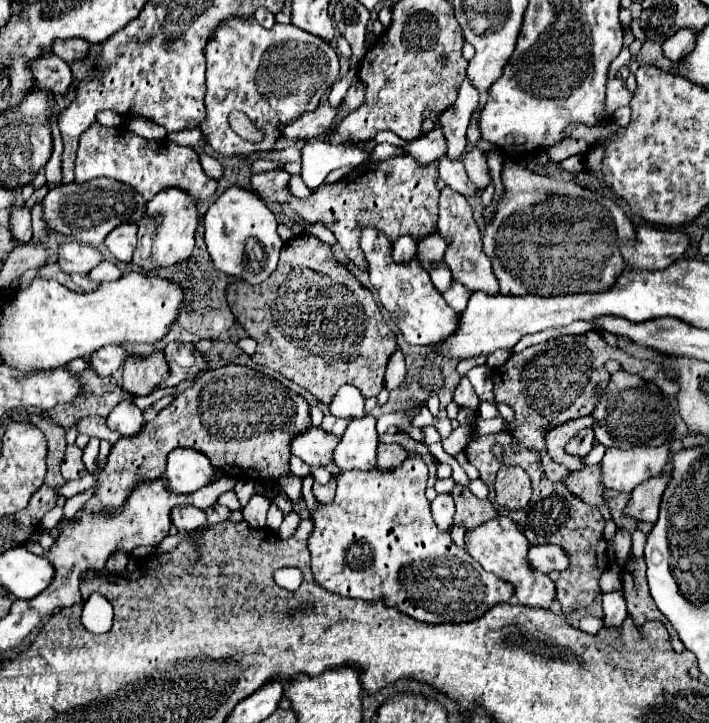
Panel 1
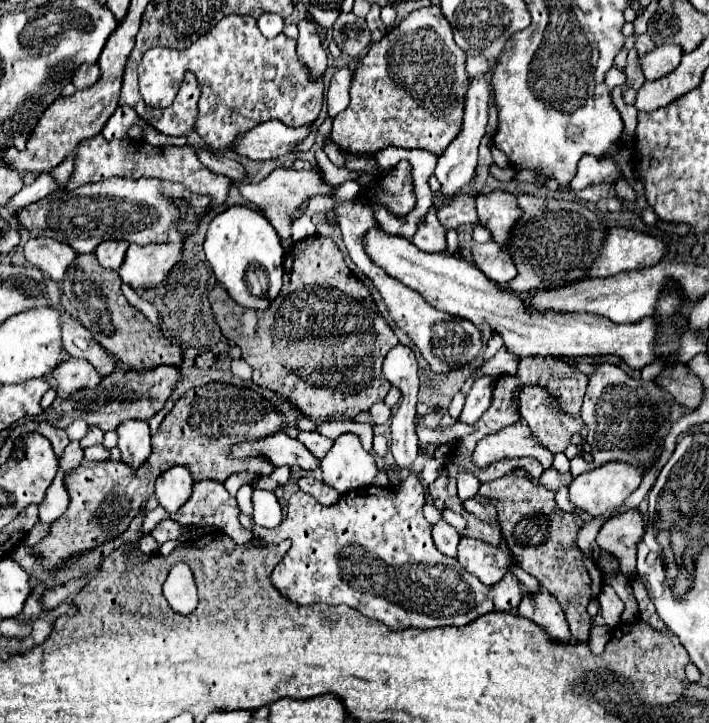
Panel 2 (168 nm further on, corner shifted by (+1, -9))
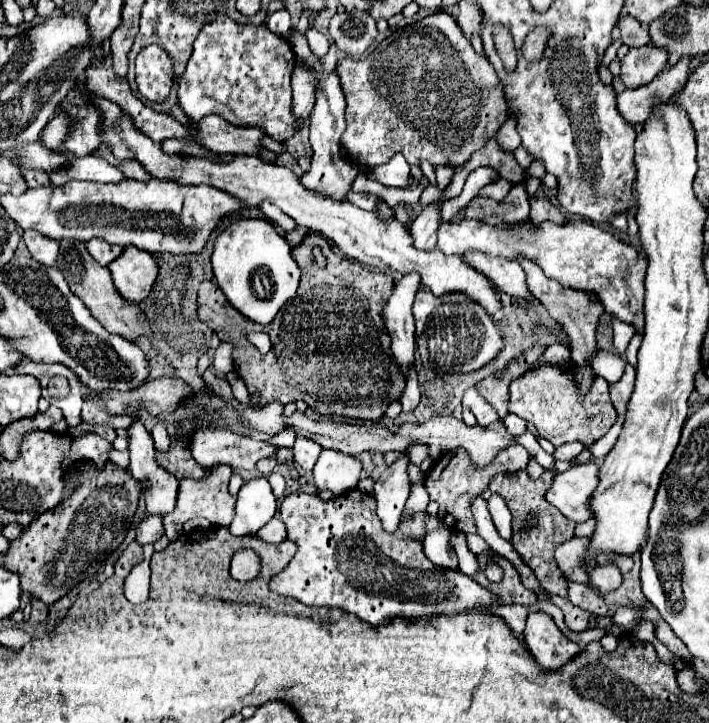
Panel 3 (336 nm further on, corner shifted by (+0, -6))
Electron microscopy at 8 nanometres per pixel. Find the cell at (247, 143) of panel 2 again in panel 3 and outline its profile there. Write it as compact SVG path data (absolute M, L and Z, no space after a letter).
M209 115L197 123L199 143L219 155L259 155L263 137L261 129L237 127L217 115Z

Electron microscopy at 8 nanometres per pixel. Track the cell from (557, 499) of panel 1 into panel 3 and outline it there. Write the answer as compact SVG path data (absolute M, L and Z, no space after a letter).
M519 471L517 475L495 475L491 479L491 483L489 483L489 489L503 495L505 501L507 501L507 507L513 513L513 537L511 537L511 543L513 543L515 551L523 557L525 565L535 573L537 581L541 583L541 587L545 591L567 599L569 581L563 577L563 573L559 573L559 567L555 565L553 555L555 555L557 545L573 539L575 523L571 519L563 517L563 513L559 513L559 509L555 509L545 499L545 493L551 487L553 477L555 477L553 471L545 471L537 481L531 479L527 475L527 471Z

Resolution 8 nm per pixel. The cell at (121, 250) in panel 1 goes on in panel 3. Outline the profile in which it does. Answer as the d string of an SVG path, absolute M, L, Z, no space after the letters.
M93 239L93 241L87 243L87 251L91 253L91 257L93 257L99 265L107 267L113 259L117 259L117 257L121 255L123 247L119 247L119 245L111 245L111 243L103 241L103 239Z

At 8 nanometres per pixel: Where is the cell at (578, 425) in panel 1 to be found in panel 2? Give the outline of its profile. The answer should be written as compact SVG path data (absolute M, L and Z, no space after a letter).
M522 420L494 434L484 436L472 452L472 462L476 468L486 468L502 458L520 458L520 456L536 458L544 468L552 466L554 456L538 442L538 438L532 436L530 428L526 428L526 422Z

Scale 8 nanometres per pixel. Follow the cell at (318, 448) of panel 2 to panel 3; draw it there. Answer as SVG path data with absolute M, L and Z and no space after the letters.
M297 437L293 445L293 461L299 465L303 471L313 471L315 461L319 459L319 445L315 441L307 441L307 437Z

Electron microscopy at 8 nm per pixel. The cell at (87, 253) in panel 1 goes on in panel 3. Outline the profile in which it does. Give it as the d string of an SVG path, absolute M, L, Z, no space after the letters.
M27 229L23 233L23 239L25 239L25 245L27 245L27 249L35 261L39 261L47 267L55 265L57 255L59 255L59 241L47 239L41 233L35 233L33 229Z

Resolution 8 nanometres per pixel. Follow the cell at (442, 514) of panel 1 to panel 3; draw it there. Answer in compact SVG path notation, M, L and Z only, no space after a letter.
M439 527L439 529L435 529L435 531L431 531L431 533L425 535L423 547L425 547L425 555L427 555L435 565L455 569L455 567L457 567L457 565L455 565L455 553L451 553L449 537L451 537L451 529Z

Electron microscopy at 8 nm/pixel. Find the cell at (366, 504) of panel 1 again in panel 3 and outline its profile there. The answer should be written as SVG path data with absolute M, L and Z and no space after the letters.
M351 489L329 501L319 499L315 493L303 491L287 495L281 503L281 515L287 527L287 539L295 541L297 553L281 573L273 575L269 583L271 591L283 597L293 597L303 605L341 607L371 625L385 625L397 617L429 619L479 607L499 607L499 601L491 601L491 593L487 593L485 587L481 587L465 573L459 573L459 569L439 569L439 565L431 565L431 561L427 561L427 555L423 553L427 513L403 515L399 529L395 533L387 533L375 509L377 505L371 493L359 489Z

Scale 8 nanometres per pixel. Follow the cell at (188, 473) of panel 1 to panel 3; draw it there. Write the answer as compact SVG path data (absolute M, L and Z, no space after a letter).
M141 421L129 427L129 471L145 485L143 497L147 501L147 513L165 515L175 509L175 497L179 495L179 479L167 469L155 463L155 447L151 433Z

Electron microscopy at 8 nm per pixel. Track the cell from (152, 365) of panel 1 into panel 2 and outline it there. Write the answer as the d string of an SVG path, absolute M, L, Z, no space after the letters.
M78 254L74 264L70 264L64 274L62 292L76 308L80 322L92 330L94 338L132 370L144 372L162 364L178 366L182 362L180 348L164 338L162 332L142 312L128 304L120 284L122 282L118 280L118 272L102 268L94 254Z

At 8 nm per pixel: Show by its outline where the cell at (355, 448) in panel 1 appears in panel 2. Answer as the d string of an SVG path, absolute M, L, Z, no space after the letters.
M342 434L320 462L322 482L338 494L354 488L370 486L378 468L372 454L368 454L354 434Z

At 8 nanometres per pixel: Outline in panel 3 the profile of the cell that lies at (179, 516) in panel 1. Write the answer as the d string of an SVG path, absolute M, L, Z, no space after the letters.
M147 515L139 525L137 525L137 541L141 545L147 543L155 543L157 539L161 539L165 535L163 531L163 523L161 523L161 515Z

